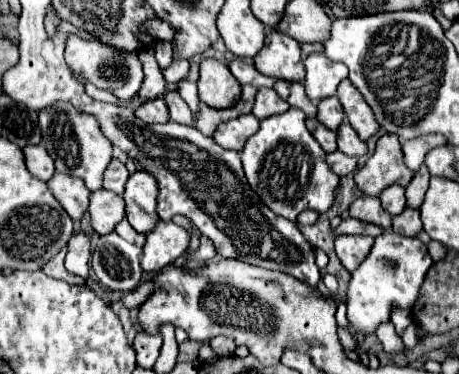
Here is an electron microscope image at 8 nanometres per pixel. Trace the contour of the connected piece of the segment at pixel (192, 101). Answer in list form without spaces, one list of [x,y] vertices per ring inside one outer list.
[[[184,79],[178,84],[179,94],[188,104],[191,111],[197,115],[199,112],[199,97],[196,83]]]

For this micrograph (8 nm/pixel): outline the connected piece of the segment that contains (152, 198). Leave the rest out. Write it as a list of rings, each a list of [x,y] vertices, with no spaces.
[[[135,171],[129,175],[123,199],[127,203],[127,221],[137,233],[149,233],[157,221],[159,215],[155,211],[157,207],[157,181],[147,171]]]

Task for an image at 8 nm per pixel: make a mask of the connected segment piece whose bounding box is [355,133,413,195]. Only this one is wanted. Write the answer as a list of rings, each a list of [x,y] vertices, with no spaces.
[[[383,135],[371,159],[355,173],[355,183],[365,195],[379,195],[385,187],[397,183],[407,187],[413,171],[403,161],[403,151],[397,135]]]

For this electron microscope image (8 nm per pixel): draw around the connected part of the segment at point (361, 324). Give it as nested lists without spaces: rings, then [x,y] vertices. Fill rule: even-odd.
[[[381,233],[375,237],[373,249],[367,259],[351,273],[347,291],[347,317],[357,331],[375,333],[377,325],[389,321],[391,307],[411,309],[417,301],[419,287],[425,281],[427,269],[431,267],[427,245],[417,237],[403,237],[395,233]]]

